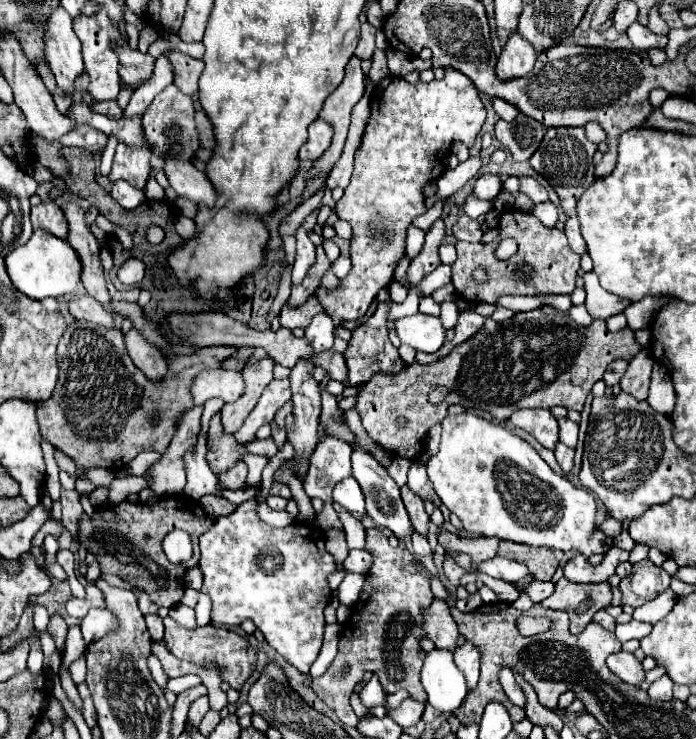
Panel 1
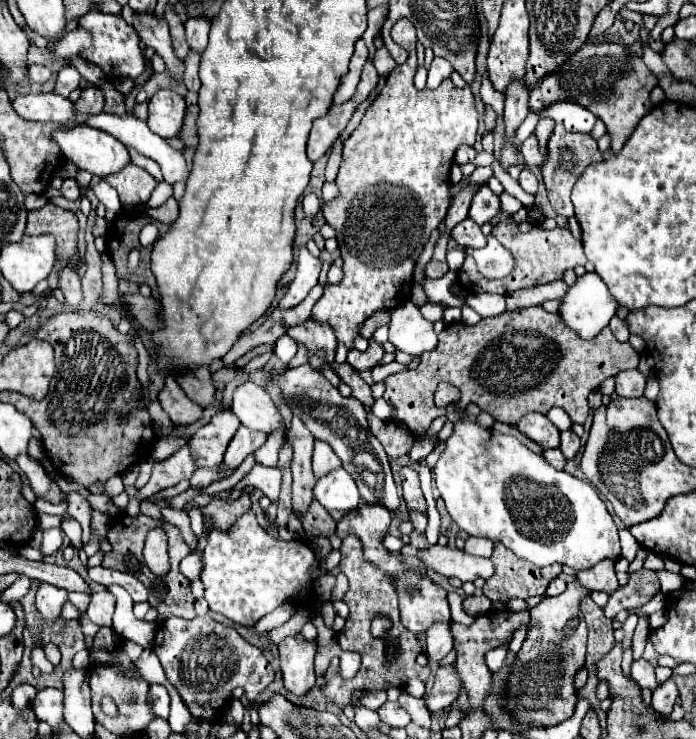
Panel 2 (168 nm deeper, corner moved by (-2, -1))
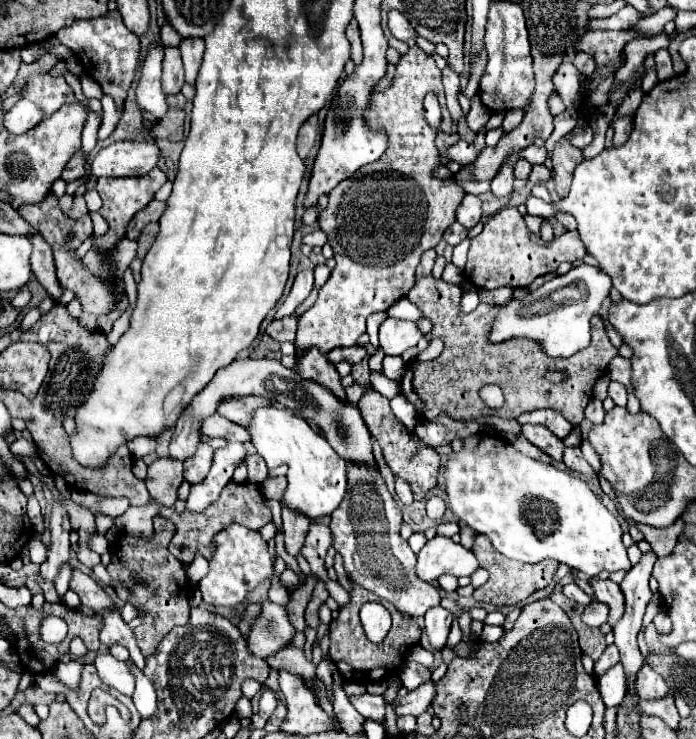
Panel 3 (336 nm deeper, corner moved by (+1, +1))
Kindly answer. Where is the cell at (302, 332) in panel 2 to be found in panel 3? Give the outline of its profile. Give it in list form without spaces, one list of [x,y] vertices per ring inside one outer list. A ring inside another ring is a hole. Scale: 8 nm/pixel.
[[[312,348],[304,356],[298,356],[296,372],[300,374],[302,380],[316,382],[316,384],[324,386],[326,390],[330,390],[338,400],[346,402],[346,392],[344,392],[344,386],[340,384],[340,376],[338,376],[334,364],[330,364],[326,360],[326,356],[320,354],[318,350]]]

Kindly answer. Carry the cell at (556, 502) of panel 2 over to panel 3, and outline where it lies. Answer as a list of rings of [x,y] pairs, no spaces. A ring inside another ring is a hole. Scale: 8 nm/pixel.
[[[480,432],[464,438],[464,448],[460,452],[454,452],[446,460],[446,464],[442,466],[442,474],[446,476],[444,488],[452,512],[476,532],[486,534],[492,546],[512,560],[534,564],[546,558],[554,558],[568,564],[572,570],[580,570],[588,576],[596,576],[604,570],[628,572],[632,568],[626,546],[622,544],[622,530],[618,518],[606,510],[602,500],[594,496],[588,484],[582,478],[570,476],[554,468],[552,464],[542,464],[526,458],[500,436]]]

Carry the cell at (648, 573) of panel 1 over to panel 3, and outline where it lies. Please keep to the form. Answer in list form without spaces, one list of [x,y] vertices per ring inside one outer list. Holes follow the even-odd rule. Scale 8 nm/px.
[[[594,600],[594,604],[590,604],[590,608],[584,608],[584,612],[582,612],[582,622],[586,624],[586,626],[600,626],[600,624],[604,624],[606,622],[606,606],[602,606],[602,604],[598,604],[596,600]]]

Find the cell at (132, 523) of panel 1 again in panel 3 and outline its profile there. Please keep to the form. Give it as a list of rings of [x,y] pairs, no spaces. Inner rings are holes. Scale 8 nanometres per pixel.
[[[156,516],[154,530],[156,534],[154,540],[150,540],[150,544],[142,544],[142,540],[130,540],[128,536],[122,536],[122,544],[112,554],[112,562],[106,568],[114,588],[118,590],[116,592],[118,598],[144,612],[140,616],[142,624],[134,628],[138,648],[142,650],[144,656],[152,656],[156,652],[158,642],[174,626],[188,624],[190,618],[190,604],[188,604],[190,586],[184,574],[184,566],[178,564],[178,560],[174,560],[174,556],[170,556],[168,552],[168,542],[176,534],[176,526],[170,520]]]

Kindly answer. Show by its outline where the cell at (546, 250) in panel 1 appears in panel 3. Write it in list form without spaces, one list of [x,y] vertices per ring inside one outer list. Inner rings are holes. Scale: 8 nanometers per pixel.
[[[504,208],[490,222],[484,224],[480,236],[472,238],[468,250],[468,264],[464,272],[468,280],[478,288],[486,288],[486,290],[500,286],[526,288],[532,284],[534,278],[554,272],[562,262],[576,262],[582,260],[584,256],[586,256],[586,248],[576,230],[556,236],[550,244],[546,244],[542,238],[538,238],[526,228],[524,218],[516,208]]]

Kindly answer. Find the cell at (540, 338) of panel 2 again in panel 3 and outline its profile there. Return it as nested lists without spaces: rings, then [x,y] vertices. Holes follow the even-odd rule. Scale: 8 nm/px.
[[[434,250],[424,252],[416,270],[418,280],[406,296],[412,304],[418,306],[422,316],[432,322],[432,330],[430,334],[426,334],[426,338],[432,340],[438,336],[444,340],[444,350],[436,360],[412,362],[404,374],[404,378],[410,376],[412,382],[410,388],[404,386],[404,394],[416,406],[418,416],[434,420],[440,414],[448,414],[454,420],[466,422],[492,414],[500,418],[518,418],[524,412],[552,408],[562,412],[562,416],[570,424],[578,426],[584,420],[584,408],[592,398],[592,388],[596,380],[606,372],[608,362],[618,354],[618,350],[606,336],[602,320],[596,316],[596,320],[591,322],[590,346],[570,358],[550,360],[550,356],[542,356],[542,352],[538,352],[534,344],[526,344],[524,340],[508,340],[506,344],[486,344],[486,328],[490,328],[490,316],[494,316],[494,308],[498,306],[480,304],[472,312],[462,312],[462,288],[444,280],[434,280],[434,260]],[[548,370],[566,372],[568,378],[562,384],[550,384],[544,380],[544,372]],[[486,384],[498,384],[502,388],[506,398],[506,404],[502,408],[492,410],[480,400],[478,390]]]

